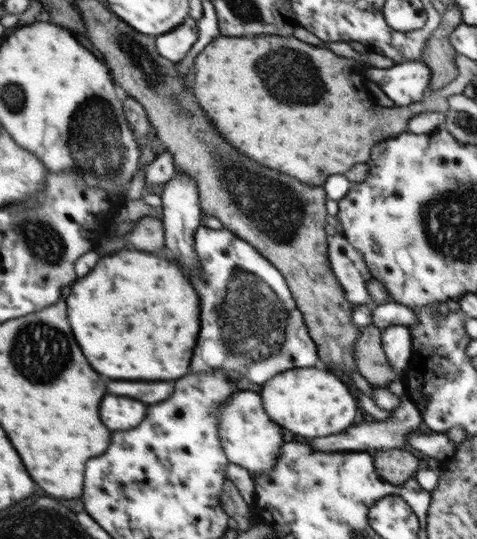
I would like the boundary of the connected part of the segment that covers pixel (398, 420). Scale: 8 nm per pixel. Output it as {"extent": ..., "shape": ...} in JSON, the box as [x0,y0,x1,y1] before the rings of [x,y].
{"extent":[307,397,424,453],"shape":[[[406,397],[402,398],[401,404],[397,409],[393,410],[392,417],[388,417],[385,421],[373,421],[357,425],[357,427],[349,427],[345,433],[337,433],[331,437],[319,437],[319,439],[309,439],[307,445],[311,445],[311,449],[315,451],[325,451],[325,453],[337,451],[357,451],[365,452],[369,450],[384,449],[406,449],[405,445],[409,444],[406,435],[423,426],[424,421],[417,407]]]}

